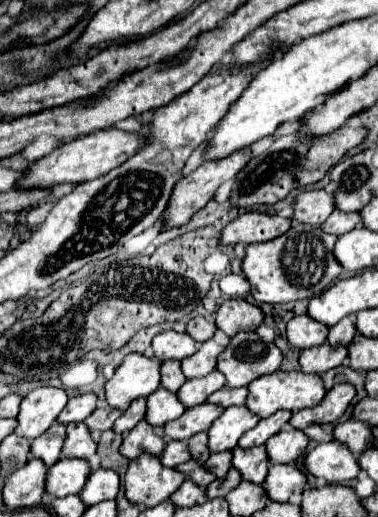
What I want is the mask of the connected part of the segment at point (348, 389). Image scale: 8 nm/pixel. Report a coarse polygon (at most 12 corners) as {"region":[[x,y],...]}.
{"region":[[350,383],[334,385],[324,399],[290,417],[294,429],[336,423],[356,395]]}

